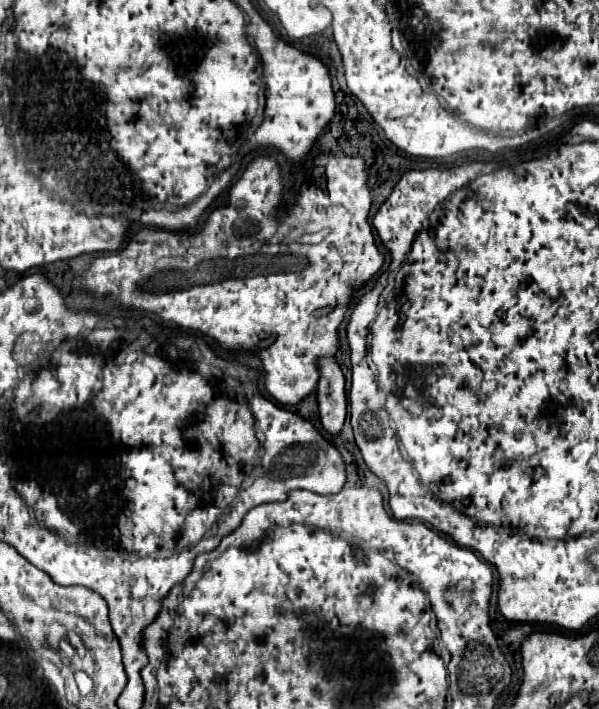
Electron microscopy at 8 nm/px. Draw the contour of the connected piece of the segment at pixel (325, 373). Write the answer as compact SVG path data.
M322 359L320 373L322 373L322 379L318 383L320 421L328 435L340 435L344 421L346 421L344 375L336 359Z

